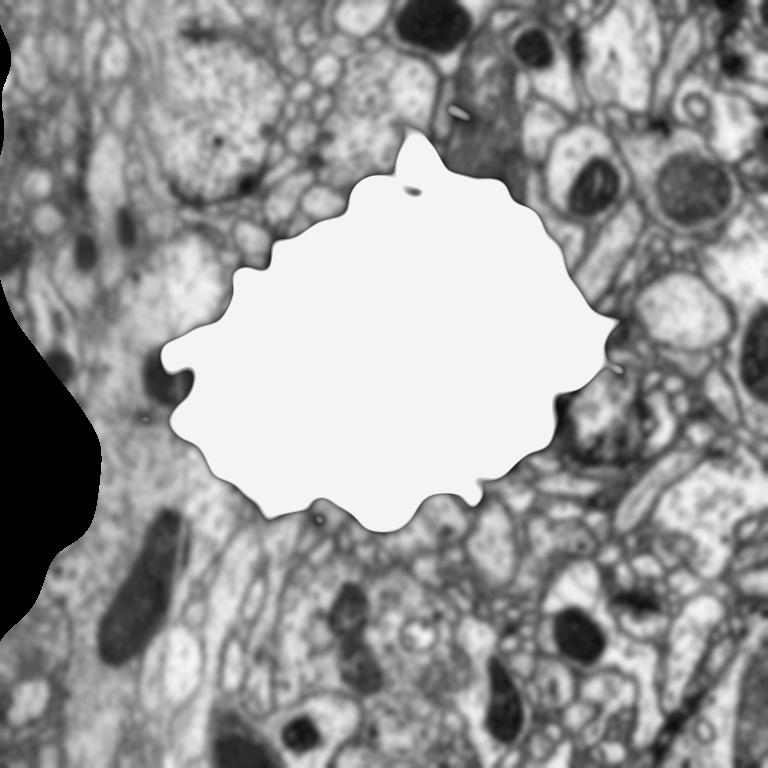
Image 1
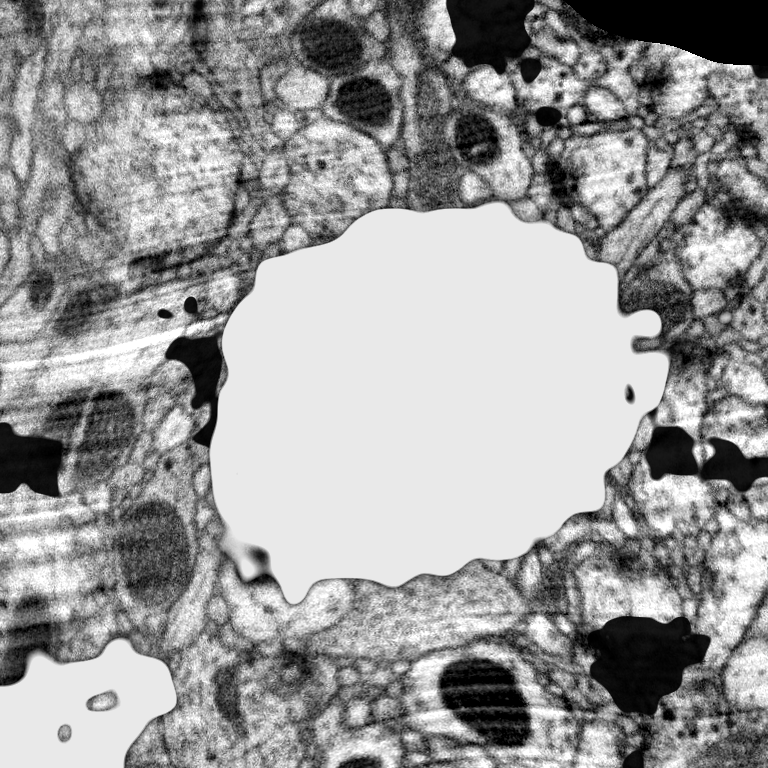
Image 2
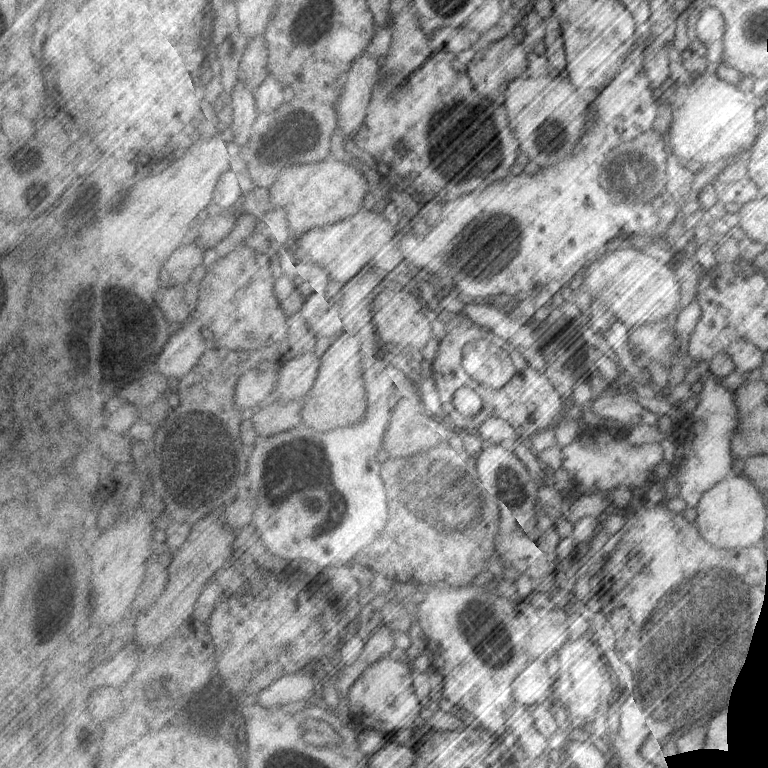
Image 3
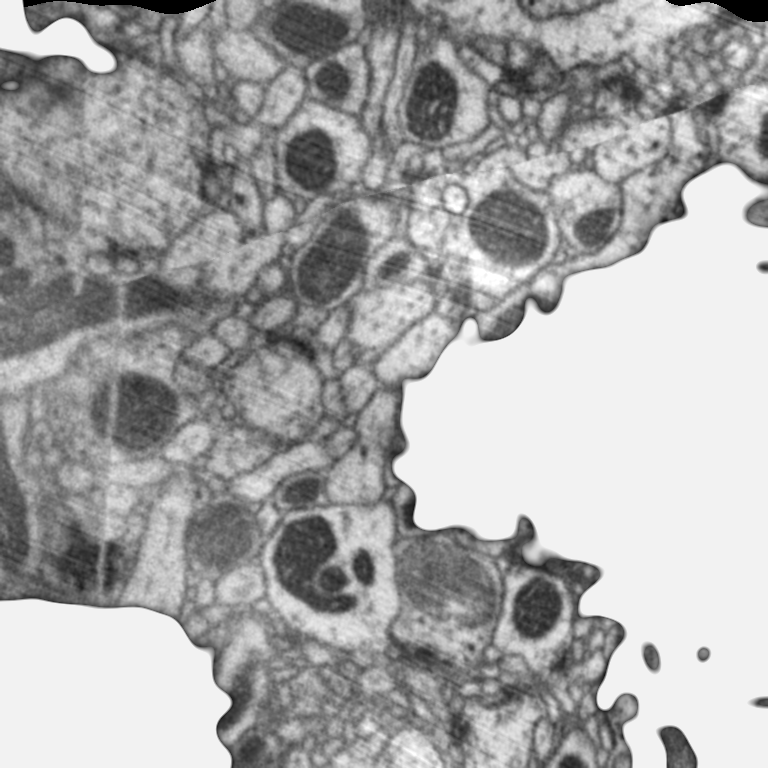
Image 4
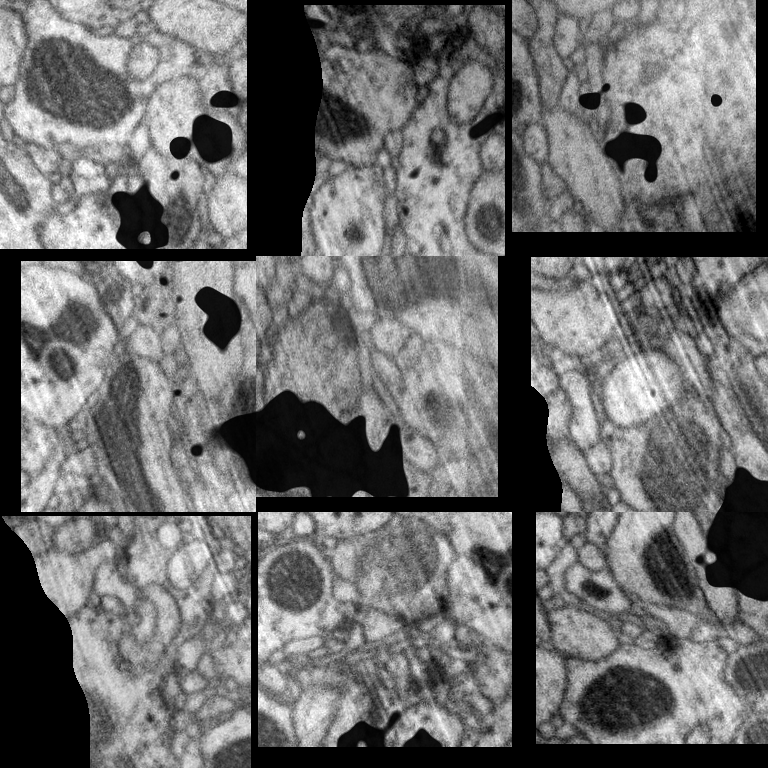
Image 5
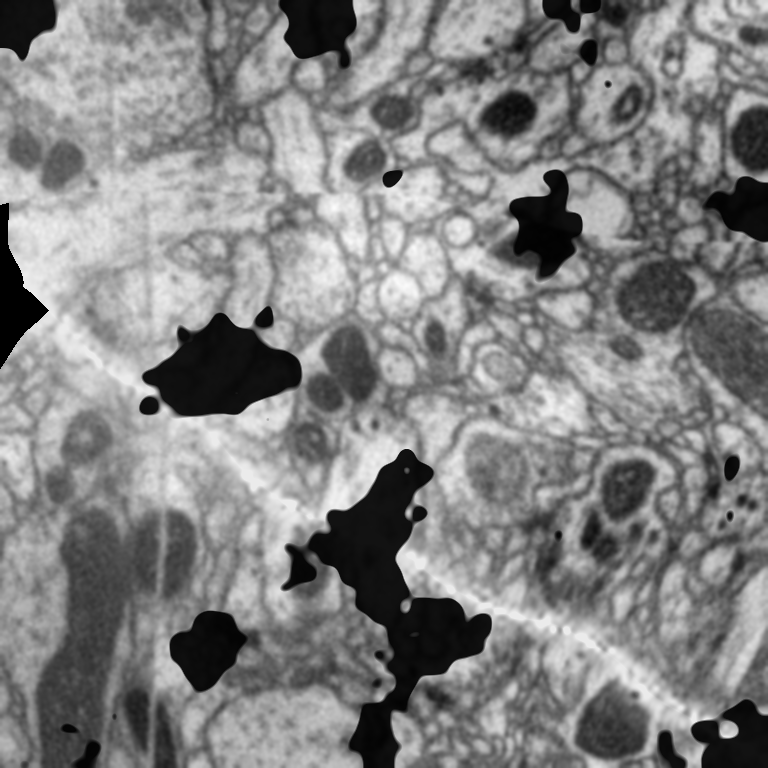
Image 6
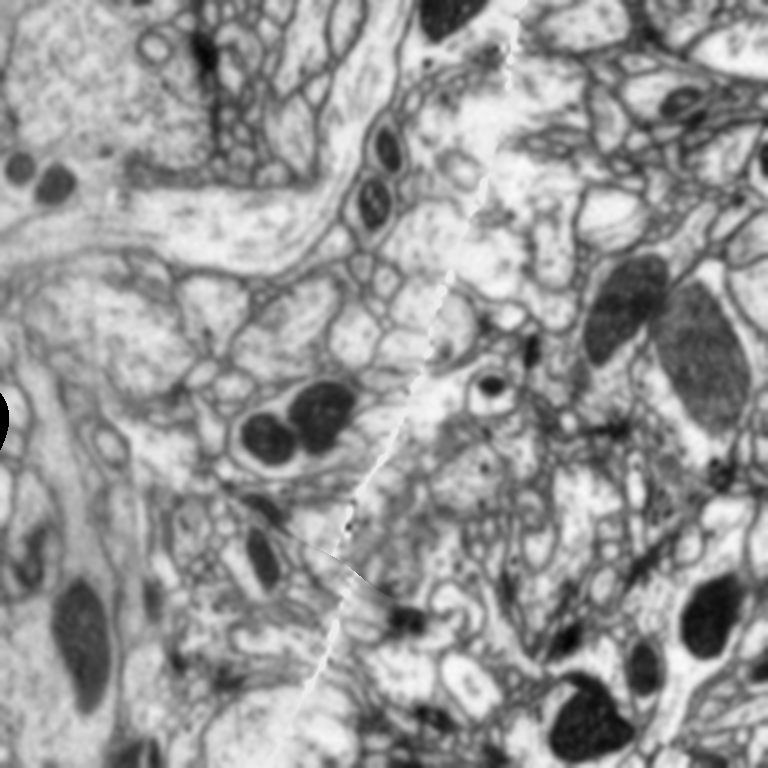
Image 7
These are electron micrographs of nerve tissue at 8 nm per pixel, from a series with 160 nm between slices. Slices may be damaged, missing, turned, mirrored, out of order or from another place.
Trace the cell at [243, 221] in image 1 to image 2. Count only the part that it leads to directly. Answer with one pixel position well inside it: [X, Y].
[222, 288]

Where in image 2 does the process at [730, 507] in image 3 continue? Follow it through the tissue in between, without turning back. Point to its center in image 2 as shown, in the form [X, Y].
[759, 678]

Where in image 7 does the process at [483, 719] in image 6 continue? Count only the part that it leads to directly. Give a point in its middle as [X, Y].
[474, 685]

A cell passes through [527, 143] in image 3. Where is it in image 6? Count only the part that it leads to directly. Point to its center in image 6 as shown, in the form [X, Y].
[614, 102]

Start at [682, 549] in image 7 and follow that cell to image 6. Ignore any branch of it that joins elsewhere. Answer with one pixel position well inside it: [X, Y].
[720, 562]

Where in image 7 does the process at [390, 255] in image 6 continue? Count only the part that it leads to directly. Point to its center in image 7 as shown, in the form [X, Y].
[388, 282]

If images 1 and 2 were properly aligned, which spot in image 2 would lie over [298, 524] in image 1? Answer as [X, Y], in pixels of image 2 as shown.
[170, 609]

